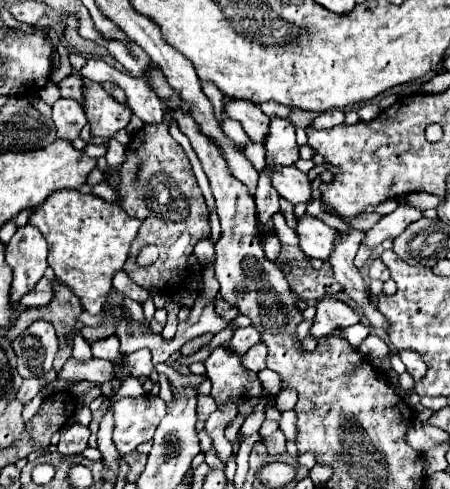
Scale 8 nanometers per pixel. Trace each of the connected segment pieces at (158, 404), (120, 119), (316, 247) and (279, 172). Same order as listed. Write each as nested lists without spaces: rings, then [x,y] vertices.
[[[160,395],[124,397],[114,405],[114,445],[120,455],[150,441],[158,423],[166,415],[166,401]]]
[[[82,77],[82,107],[92,127],[92,137],[110,139],[130,121],[128,105],[118,103],[98,83],[92,83],[86,77]]]
[[[304,215],[298,219],[296,233],[300,237],[300,249],[304,251],[304,255],[318,257],[322,261],[328,261],[328,255],[332,255],[332,247],[340,237],[336,229],[328,227],[326,223],[310,215]]]
[[[294,165],[278,167],[272,173],[272,185],[280,193],[280,197],[290,201],[292,205],[306,203],[312,193],[312,183],[310,183],[308,175],[298,171]]]

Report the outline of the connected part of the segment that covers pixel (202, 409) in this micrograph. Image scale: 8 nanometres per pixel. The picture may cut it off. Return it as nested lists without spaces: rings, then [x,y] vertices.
[[[198,395],[198,419],[200,421],[206,421],[208,415],[212,411],[216,411],[216,401],[212,399],[212,395]]]

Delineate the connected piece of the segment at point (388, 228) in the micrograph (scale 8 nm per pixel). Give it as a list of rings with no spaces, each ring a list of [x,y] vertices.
[[[398,205],[396,211],[390,215],[384,215],[382,221],[378,221],[364,237],[364,243],[368,247],[380,245],[388,237],[398,237],[410,223],[418,221],[422,217],[422,211],[412,207],[412,205]]]

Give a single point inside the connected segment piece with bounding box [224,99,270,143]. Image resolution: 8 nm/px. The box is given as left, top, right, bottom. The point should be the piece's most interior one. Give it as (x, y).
(255, 123)

